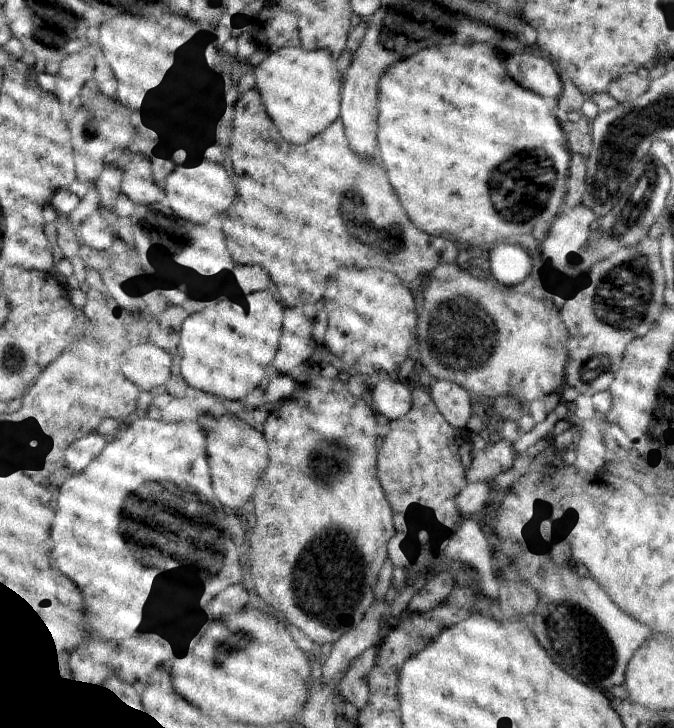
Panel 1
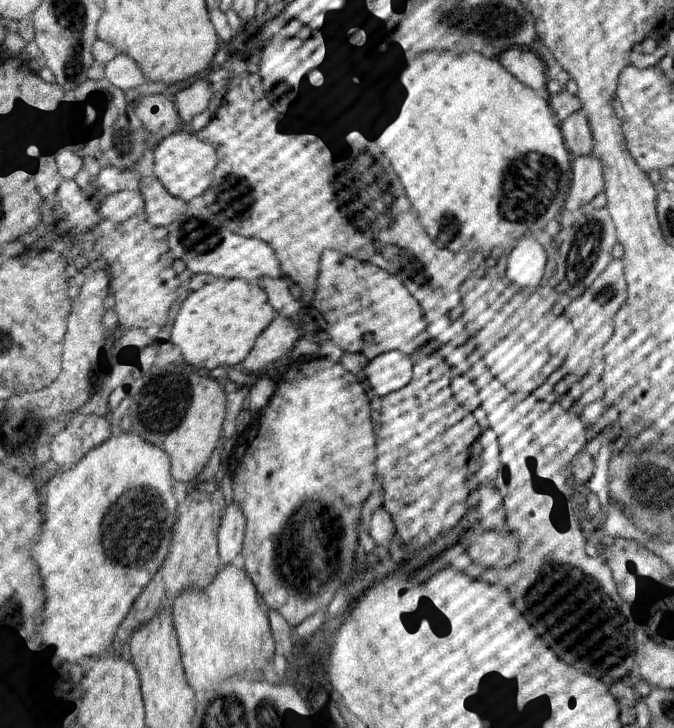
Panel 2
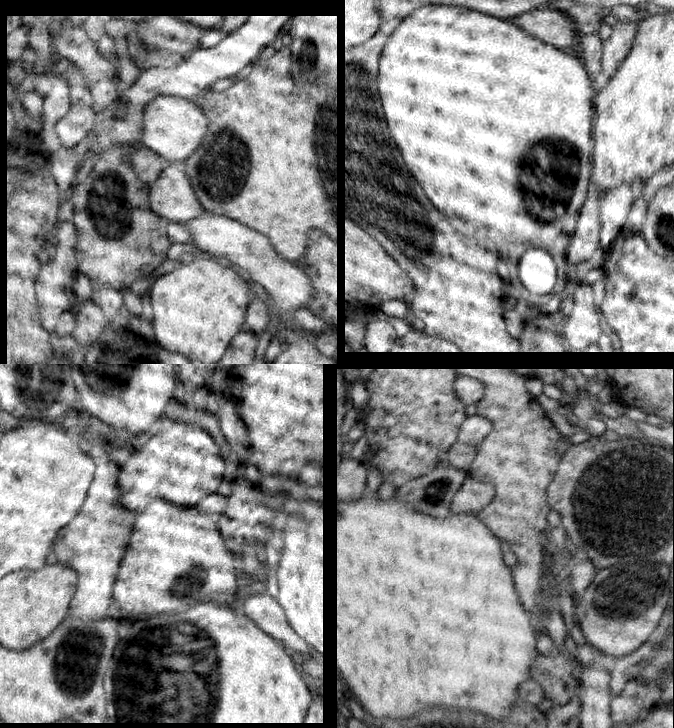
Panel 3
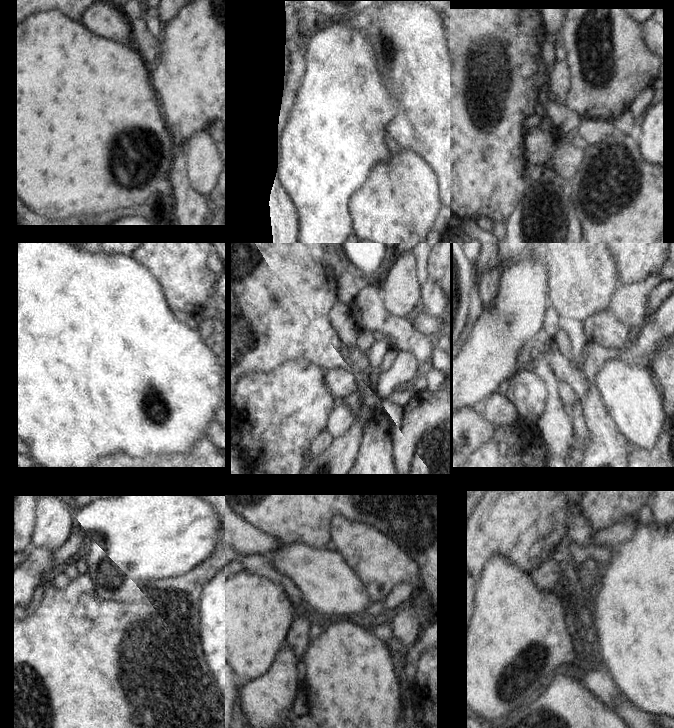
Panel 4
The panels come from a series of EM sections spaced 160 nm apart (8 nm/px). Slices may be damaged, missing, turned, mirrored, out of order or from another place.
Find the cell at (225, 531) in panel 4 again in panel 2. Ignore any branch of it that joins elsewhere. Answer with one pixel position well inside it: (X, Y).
(163, 210)

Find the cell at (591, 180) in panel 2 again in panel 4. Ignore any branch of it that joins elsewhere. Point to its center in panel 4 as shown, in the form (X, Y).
(216, 64)

